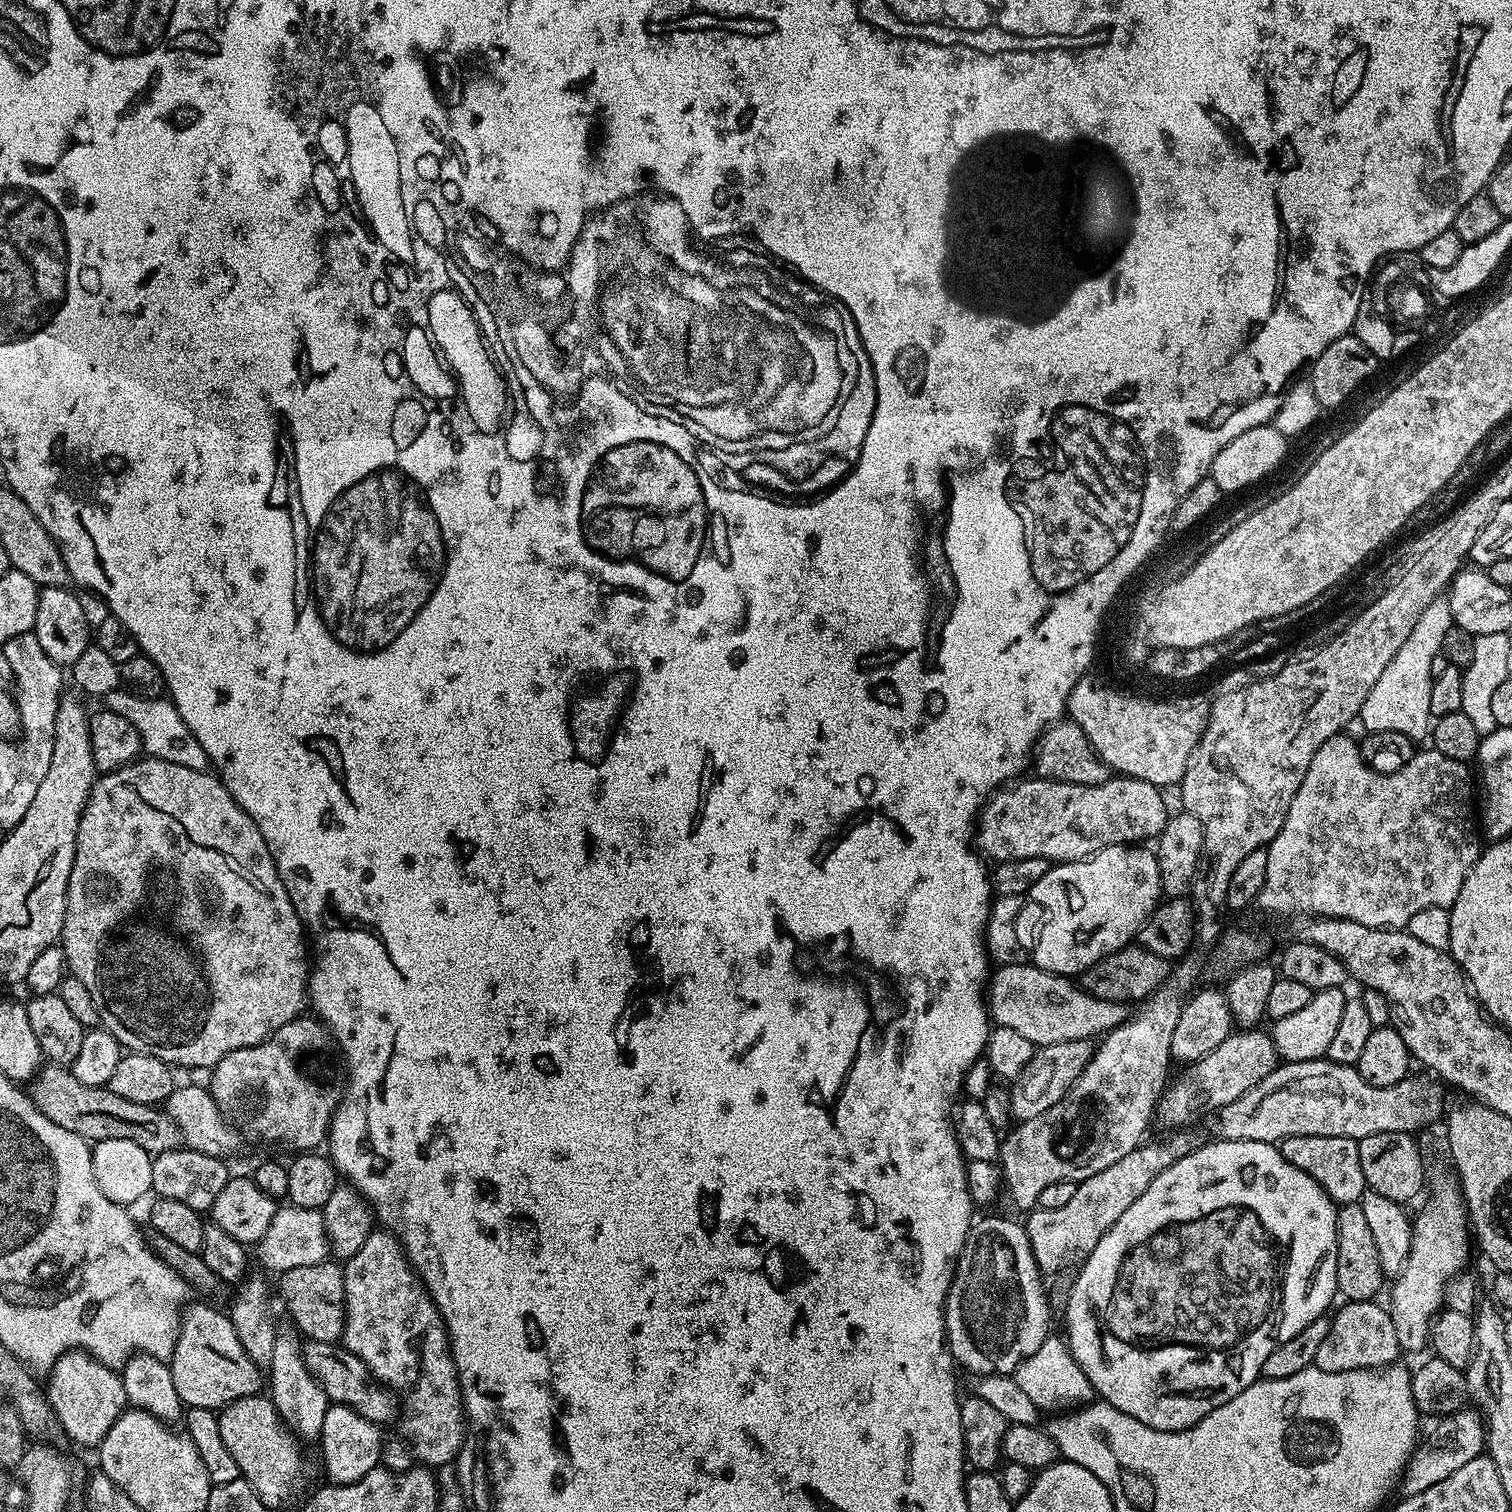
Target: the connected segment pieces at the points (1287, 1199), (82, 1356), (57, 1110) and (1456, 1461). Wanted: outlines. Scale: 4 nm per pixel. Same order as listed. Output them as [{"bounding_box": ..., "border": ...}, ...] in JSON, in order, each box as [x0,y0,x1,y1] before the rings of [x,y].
[{"bounding_box":[1062,1139,1338,1432],"border":[[[1213,1139],[1211,1143],[1201,1143],[1199,1148],[1196,1148],[1190,1154],[1186,1154],[1186,1158],[1182,1158],[1178,1162],[1174,1162],[1174,1166],[1162,1170],[1162,1174],[1158,1174],[1158,1178],[1154,1178],[1154,1182],[1150,1182],[1150,1186],[1146,1186],[1145,1192],[1130,1205],[1126,1210],[1126,1214],[1122,1214],[1122,1218],[1118,1218],[1118,1222],[1114,1222],[1114,1226],[1110,1226],[1110,1230],[1106,1230],[1106,1234],[1102,1234],[1098,1246],[1094,1246],[1092,1253],[1079,1265],[1078,1271],[1080,1273],[1077,1274],[1076,1281],[1072,1284],[1072,1289],[1067,1289],[1066,1303],[1062,1308],[1062,1311],[1064,1311],[1064,1328],[1068,1331],[1066,1343],[1072,1352],[1073,1358],[1078,1362],[1078,1366],[1082,1368],[1082,1374],[1086,1374],[1086,1378],[1090,1378],[1093,1393],[1097,1397],[1102,1398],[1103,1403],[1122,1410],[1122,1414],[1130,1414],[1130,1418],[1138,1418],[1138,1422],[1163,1432],[1181,1432],[1186,1430],[1190,1426],[1194,1426],[1203,1416],[1210,1414],[1218,1406],[1230,1402],[1230,1398],[1242,1394],[1242,1390],[1250,1387],[1255,1380],[1261,1379],[1262,1362],[1266,1362],[1266,1358],[1270,1358],[1270,1354],[1274,1354],[1276,1347],[1282,1342],[1290,1342],[1290,1338],[1294,1338],[1294,1334],[1300,1333],[1301,1330],[1306,1330],[1306,1326],[1310,1326],[1310,1322],[1314,1322],[1318,1317],[1325,1315],[1329,1311],[1327,1308],[1330,1307],[1329,1309],[1331,1309],[1333,1307],[1332,1299],[1337,1299],[1338,1296],[1336,1290],[1336,1267],[1338,1266],[1338,1258],[1336,1257],[1338,1254],[1338,1246],[1336,1245],[1336,1214],[1338,1208],[1322,1190],[1322,1186],[1318,1186],[1314,1182],[1314,1178],[1310,1178],[1308,1174],[1302,1174],[1302,1170],[1298,1170],[1298,1166],[1290,1166],[1290,1162],[1286,1162],[1286,1158],[1282,1158],[1277,1145],[1267,1144],[1266,1142],[1234,1142],[1233,1140],[1217,1139]]]},{"bounding_box":[46,1350,129,1449],"border":[[[79,1350],[75,1352],[65,1352],[56,1360],[56,1365],[47,1373],[46,1395],[48,1404],[52,1408],[52,1415],[55,1423],[60,1424],[60,1428],[76,1444],[81,1444],[84,1448],[95,1449],[110,1434],[110,1426],[118,1422],[118,1418],[129,1407],[126,1386],[123,1375],[117,1369],[107,1368],[102,1362],[98,1362],[86,1352]]]},{"bounding_box":[30,1067,181,1154],"border":[[[41,1067],[38,1075],[31,1081],[30,1095],[37,1110],[46,1114],[50,1122],[70,1130],[70,1134],[78,1134],[83,1140],[97,1142],[112,1138],[132,1139],[151,1154],[181,1147],[180,1131],[167,1111],[151,1104],[118,1098],[118,1094],[114,1094],[107,1086],[86,1086],[86,1082],[78,1082],[78,1078],[74,1078],[67,1067]]]},{"bounding_box":[1398,1406,1485,1496],"border":[[[1464,1406],[1459,1411],[1444,1416],[1438,1424],[1440,1425],[1425,1440],[1423,1437],[1412,1449],[1412,1457],[1409,1458],[1404,1474],[1398,1481],[1399,1491],[1402,1490],[1404,1496],[1422,1494],[1422,1490],[1430,1490],[1430,1486],[1442,1482],[1442,1478],[1450,1478],[1454,1470],[1466,1466],[1466,1462],[1474,1462],[1474,1458],[1478,1458],[1485,1451],[1484,1417],[1479,1411]]]}]

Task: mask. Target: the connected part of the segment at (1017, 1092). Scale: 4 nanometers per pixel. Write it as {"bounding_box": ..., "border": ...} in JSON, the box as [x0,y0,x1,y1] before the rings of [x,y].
{"bounding_box":[1008,1040,1094,1122],"border":[[[1071,1040],[1070,1042],[1054,1042],[1045,1048],[1037,1047],[1033,1051],[1030,1062],[1016,1080],[1011,1081],[1008,1093],[1008,1105],[1012,1111],[1012,1120],[1023,1122],[1030,1118],[1038,1118],[1045,1110],[1050,1110],[1074,1086],[1078,1074],[1090,1062],[1094,1044],[1092,1040]]]}

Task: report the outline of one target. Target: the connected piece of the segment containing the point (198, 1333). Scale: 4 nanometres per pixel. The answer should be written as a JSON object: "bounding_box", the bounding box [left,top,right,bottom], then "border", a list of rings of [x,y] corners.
{"bounding_box":[170,1302,262,1410],"border":[[[192,1302],[183,1309],[170,1367],[181,1405],[188,1408],[219,1410],[238,1398],[257,1395],[262,1388],[261,1365],[252,1361],[238,1340],[238,1330],[234,1330],[231,1315],[208,1304]]]}

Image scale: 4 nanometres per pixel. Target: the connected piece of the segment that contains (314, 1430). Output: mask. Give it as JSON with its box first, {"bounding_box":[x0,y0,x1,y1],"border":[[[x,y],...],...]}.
{"bounding_box":[266,1331,330,1441],"border":[[[277,1331],[274,1355],[266,1366],[267,1371],[272,1371],[269,1376],[267,1373],[266,1384],[267,1387],[268,1384],[272,1387],[270,1398],[284,1423],[300,1437],[301,1441],[315,1441],[322,1430],[322,1421],[326,1419],[330,1401],[324,1385],[316,1379],[315,1374],[309,1370],[308,1363],[304,1361],[301,1337],[295,1331],[292,1332]]]}

